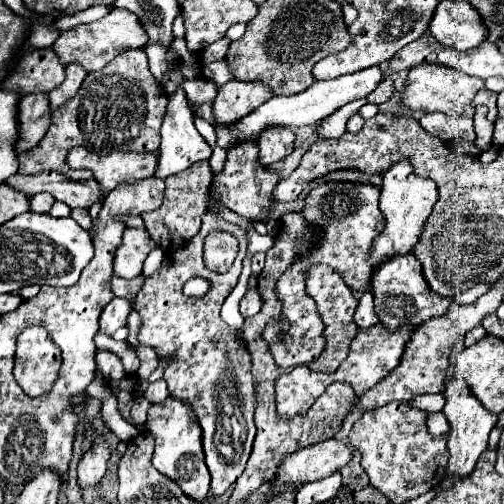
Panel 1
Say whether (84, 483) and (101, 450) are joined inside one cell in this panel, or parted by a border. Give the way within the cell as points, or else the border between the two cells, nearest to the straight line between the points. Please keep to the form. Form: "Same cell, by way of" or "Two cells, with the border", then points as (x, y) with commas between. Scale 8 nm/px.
Same cell, by way of (89, 466)

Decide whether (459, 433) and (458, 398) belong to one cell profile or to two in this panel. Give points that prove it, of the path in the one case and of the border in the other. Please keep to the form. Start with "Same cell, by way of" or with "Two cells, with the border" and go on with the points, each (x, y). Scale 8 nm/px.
Same cell, by way of (462, 415)

